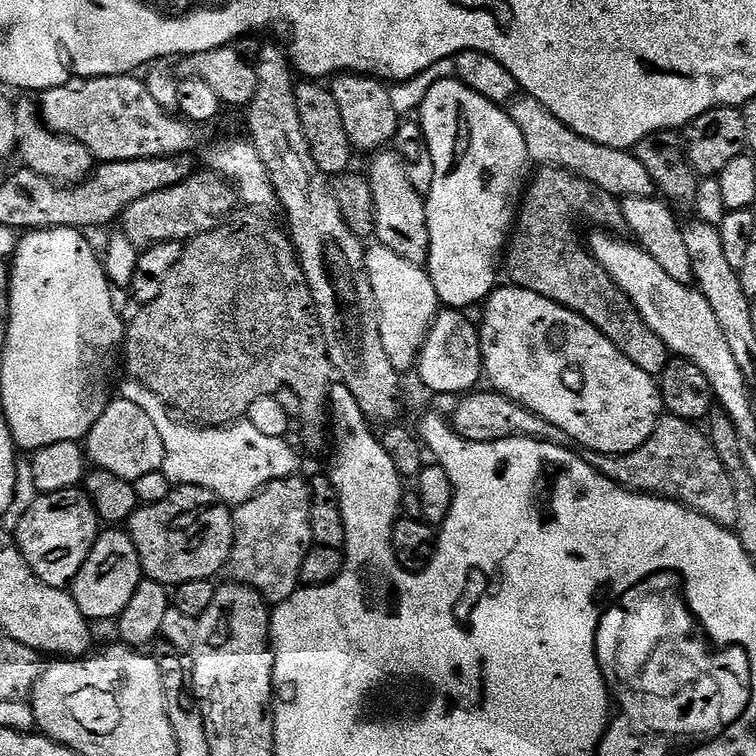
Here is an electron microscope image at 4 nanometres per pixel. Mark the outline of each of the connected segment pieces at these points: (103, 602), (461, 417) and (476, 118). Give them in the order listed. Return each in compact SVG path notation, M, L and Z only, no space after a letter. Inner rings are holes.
M104 530L97 536L86 562L80 567L70 591L76 605L89 621L115 621L126 610L142 579L140 558L127 531ZM121 531L121 532L120 532Z
M476 390L465 395L451 413L451 431L455 435L464 440L473 440L474 442L505 440L515 436L533 436L535 440L549 440L552 444L565 443L564 429L554 426L548 420L543 420L540 413L527 412L523 404L519 404L511 396L504 396L499 390L480 391Z
M455 78L438 80L430 85L419 106L418 116L424 143L428 145L430 158L434 158L434 186L426 194L430 230L426 271L434 282L441 305L468 310L471 304L479 305L489 299L497 287L496 267L499 264L501 267L530 176L526 138L501 105L482 98L482 94L474 94L474 90Z

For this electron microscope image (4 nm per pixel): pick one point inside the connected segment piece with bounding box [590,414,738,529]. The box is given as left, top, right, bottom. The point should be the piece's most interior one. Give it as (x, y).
(678, 461)

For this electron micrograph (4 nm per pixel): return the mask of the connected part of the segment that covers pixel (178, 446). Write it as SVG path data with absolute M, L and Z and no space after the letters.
M125 379L118 392L119 399L134 402L138 410L146 410L146 418L154 422L158 438L162 438L164 451L163 474L173 485L193 484L205 487L229 506L245 504L261 488L275 480L295 476L301 470L297 449L287 445L285 437L269 438L247 422L237 422L223 426L208 426L201 436L192 440L193 425L187 419L173 414L168 405L158 398L139 380Z

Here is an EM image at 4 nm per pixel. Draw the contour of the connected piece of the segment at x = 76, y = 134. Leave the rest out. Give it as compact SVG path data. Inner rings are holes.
M132 74L89 76L67 80L57 88L47 88L38 96L40 119L50 131L86 146L100 162L191 153L196 144L197 129L179 115L165 112L158 102L154 102L145 81L136 78Z

